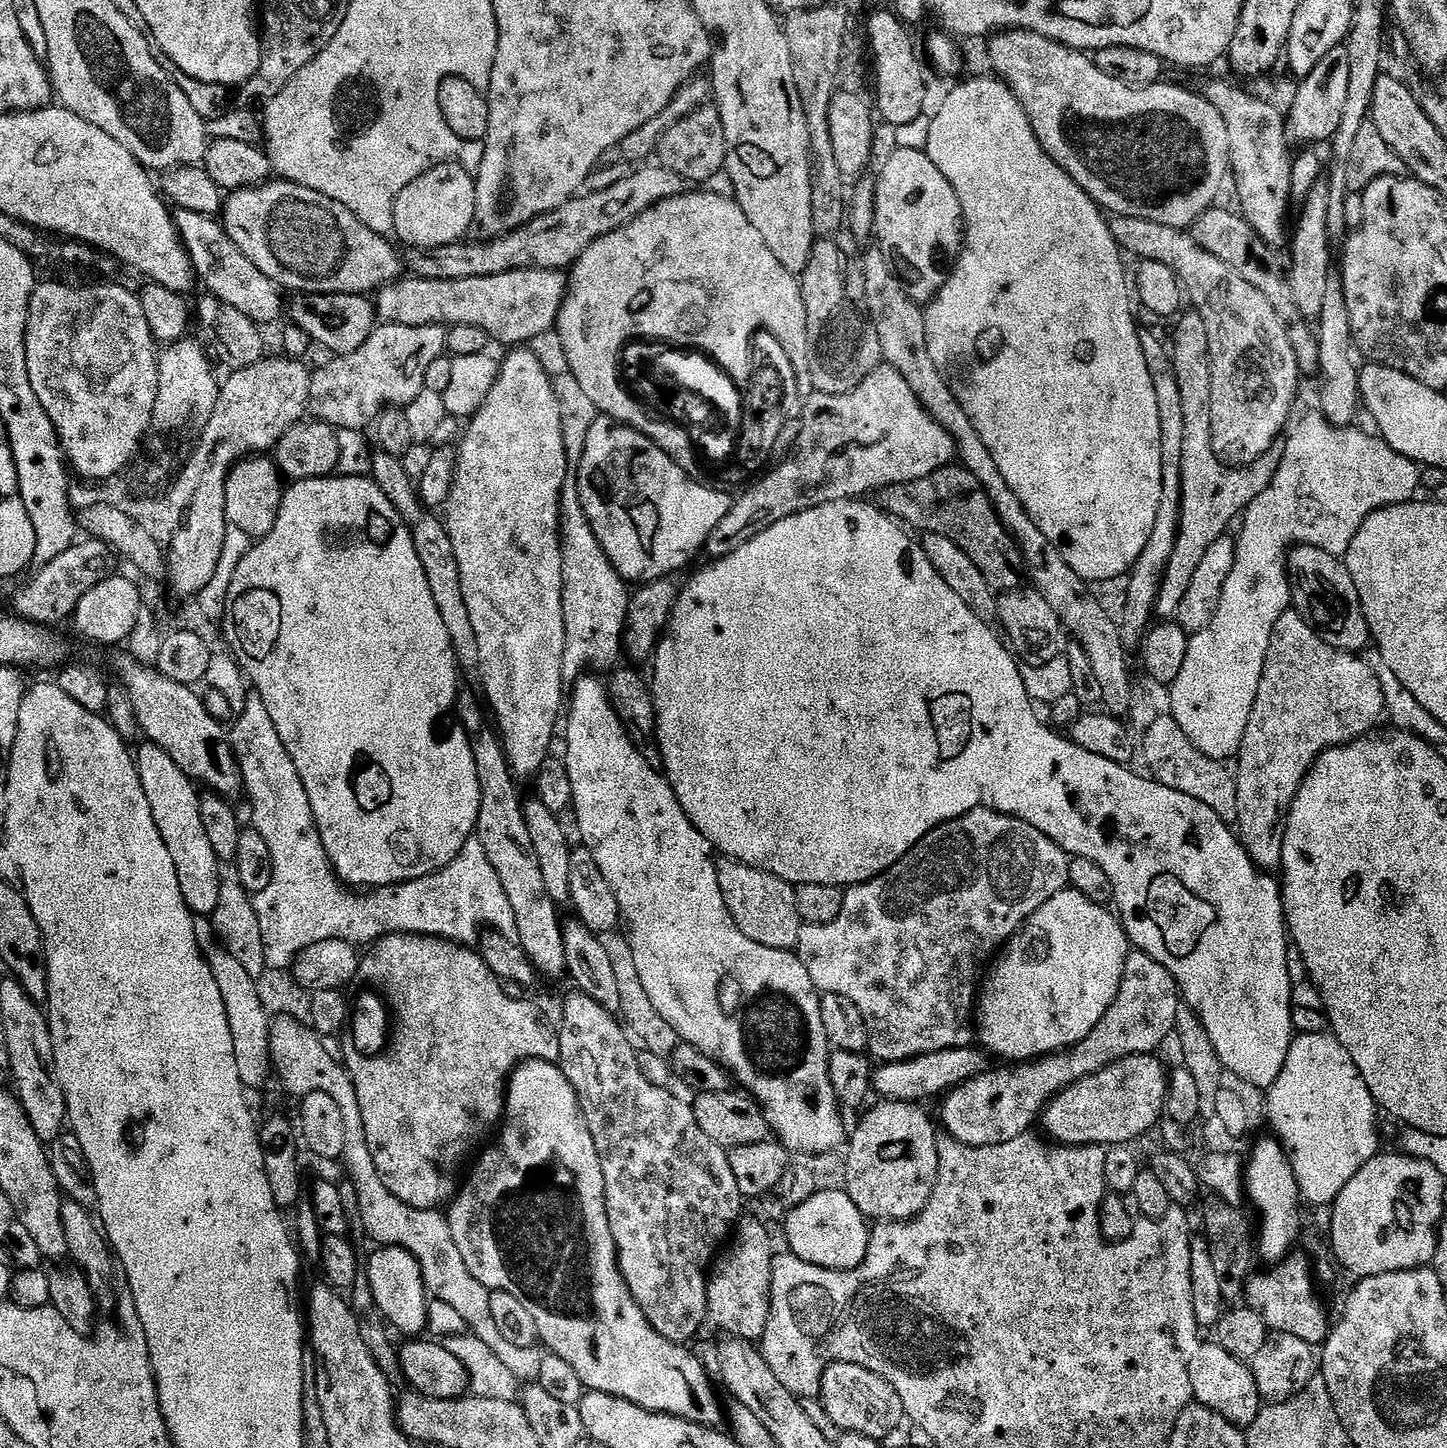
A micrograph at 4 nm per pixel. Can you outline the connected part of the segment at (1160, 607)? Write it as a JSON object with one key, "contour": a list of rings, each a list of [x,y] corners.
{"contour":[[[1206,406],[1200,407],[1200,452],[1182,451],[1182,490],[1180,528],[1172,556],[1167,564],[1162,579],[1155,613],[1162,620],[1175,617],[1186,590],[1202,558],[1206,558],[1206,550],[1214,546],[1214,542],[1229,531],[1232,519],[1239,517],[1270,486],[1274,474],[1284,457],[1284,445],[1277,442],[1270,446],[1254,463],[1247,466],[1229,466],[1220,461],[1212,453],[1211,417]]]}

